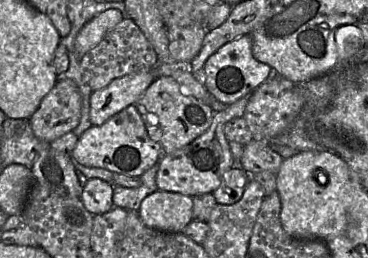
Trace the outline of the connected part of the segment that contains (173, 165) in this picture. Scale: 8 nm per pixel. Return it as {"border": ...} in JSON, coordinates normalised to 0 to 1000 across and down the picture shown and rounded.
{"border":[[[679,368],[614,407],[609,422],[582,434],[573,488],[516,558],[446,597],[432,624],[424,713],[432,736],[484,744],[511,760],[579,748],[598,717],[603,678],[639,643],[622,550],[611,527],[609,484],[622,465],[658,453],[674,407]]]}

